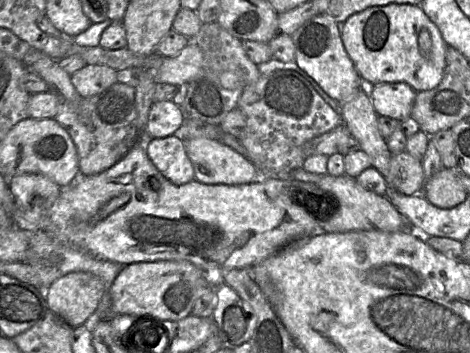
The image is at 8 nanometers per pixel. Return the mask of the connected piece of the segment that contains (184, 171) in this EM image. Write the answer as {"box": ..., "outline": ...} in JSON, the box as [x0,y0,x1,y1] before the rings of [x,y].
{"box":[145,134,194,185],"outline":[[[174,134],[149,138],[145,150],[154,166],[171,183],[185,185],[194,180],[194,169],[187,156],[184,140]]]}

